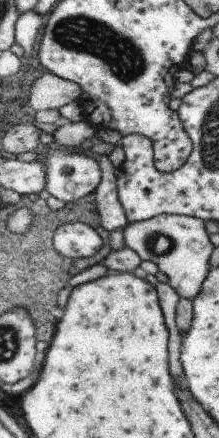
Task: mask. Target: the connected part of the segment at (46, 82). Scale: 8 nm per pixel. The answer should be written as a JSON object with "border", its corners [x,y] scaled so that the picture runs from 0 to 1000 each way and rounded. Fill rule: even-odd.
{"border":[[[219,162],[151,187],[128,237],[160,253],[228,251],[320,233],[365,233],[374,221],[379,201],[361,192]]]}

